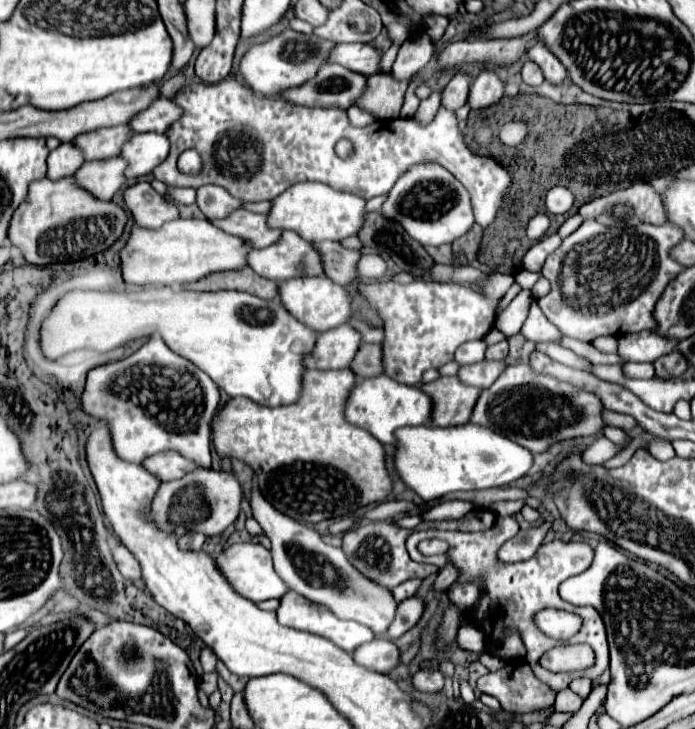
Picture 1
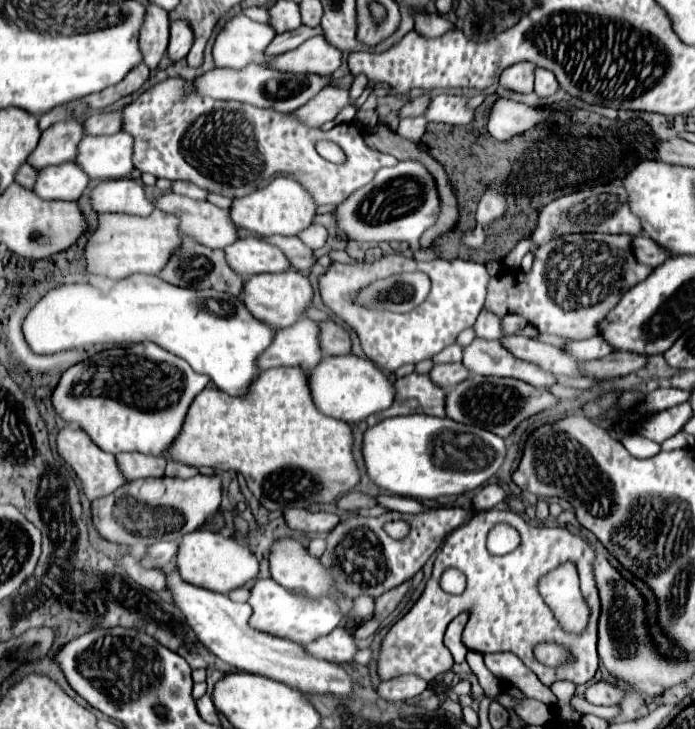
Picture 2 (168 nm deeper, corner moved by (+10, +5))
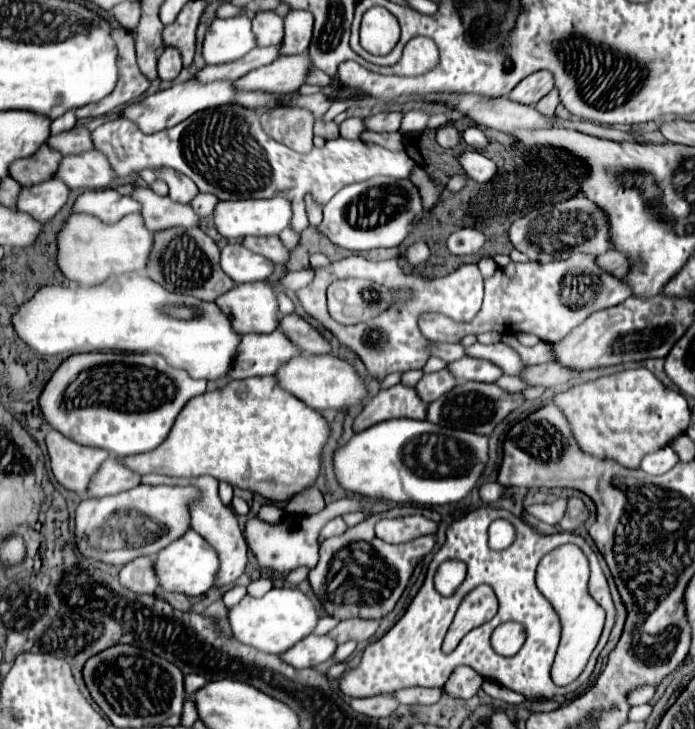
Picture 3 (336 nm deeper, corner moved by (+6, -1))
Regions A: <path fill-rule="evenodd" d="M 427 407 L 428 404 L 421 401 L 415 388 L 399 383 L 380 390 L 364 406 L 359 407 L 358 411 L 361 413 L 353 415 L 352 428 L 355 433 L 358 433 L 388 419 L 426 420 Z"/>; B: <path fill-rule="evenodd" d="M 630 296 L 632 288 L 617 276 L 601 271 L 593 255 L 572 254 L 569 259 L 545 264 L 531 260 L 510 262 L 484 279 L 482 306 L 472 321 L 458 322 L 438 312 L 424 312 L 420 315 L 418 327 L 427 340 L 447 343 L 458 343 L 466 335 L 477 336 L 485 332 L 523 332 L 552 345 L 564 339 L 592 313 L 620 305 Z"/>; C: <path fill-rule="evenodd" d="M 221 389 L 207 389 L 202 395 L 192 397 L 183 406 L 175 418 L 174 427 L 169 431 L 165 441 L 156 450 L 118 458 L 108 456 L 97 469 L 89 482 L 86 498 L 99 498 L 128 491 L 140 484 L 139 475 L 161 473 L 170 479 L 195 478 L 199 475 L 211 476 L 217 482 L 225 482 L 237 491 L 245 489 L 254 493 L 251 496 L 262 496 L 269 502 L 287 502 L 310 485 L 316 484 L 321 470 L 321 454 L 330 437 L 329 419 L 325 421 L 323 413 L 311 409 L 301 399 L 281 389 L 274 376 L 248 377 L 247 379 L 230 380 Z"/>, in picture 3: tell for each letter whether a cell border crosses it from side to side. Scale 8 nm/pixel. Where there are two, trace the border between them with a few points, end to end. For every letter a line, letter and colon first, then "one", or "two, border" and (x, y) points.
A: one
B: one
C: two, border (120, 458), (127, 467), (130, 467), (138, 475)

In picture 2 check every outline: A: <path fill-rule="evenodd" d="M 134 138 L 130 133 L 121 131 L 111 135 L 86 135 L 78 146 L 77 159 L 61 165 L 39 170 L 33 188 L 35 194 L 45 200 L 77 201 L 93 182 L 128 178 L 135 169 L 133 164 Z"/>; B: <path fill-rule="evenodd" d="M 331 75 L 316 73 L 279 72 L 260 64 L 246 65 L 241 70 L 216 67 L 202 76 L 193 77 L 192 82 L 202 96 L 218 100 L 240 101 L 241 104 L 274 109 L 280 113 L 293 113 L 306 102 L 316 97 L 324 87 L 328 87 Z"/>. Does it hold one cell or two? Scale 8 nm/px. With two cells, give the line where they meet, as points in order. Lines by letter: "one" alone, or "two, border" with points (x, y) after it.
A: two, border (76, 161), (84, 171), (93, 181)
B: one

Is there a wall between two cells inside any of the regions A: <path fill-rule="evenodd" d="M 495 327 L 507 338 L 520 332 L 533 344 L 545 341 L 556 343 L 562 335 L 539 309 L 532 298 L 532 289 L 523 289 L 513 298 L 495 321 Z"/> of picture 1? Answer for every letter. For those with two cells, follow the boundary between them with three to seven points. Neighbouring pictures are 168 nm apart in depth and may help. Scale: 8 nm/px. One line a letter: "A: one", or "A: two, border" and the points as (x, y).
A: two, border (534, 300), (529, 305), (520, 331)

